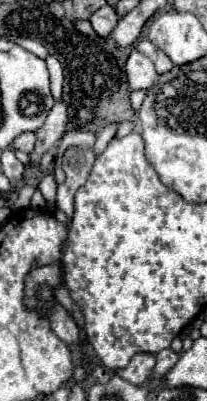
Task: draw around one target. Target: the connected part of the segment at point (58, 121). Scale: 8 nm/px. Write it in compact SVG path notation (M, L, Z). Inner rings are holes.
M56 102L52 112L48 112L48 118L46 118L44 126L36 132L36 146L34 146L34 152L30 154L34 164L40 162L44 152L48 152L56 146L56 142L66 132L66 124L68 124L68 112L64 108L64 102Z

